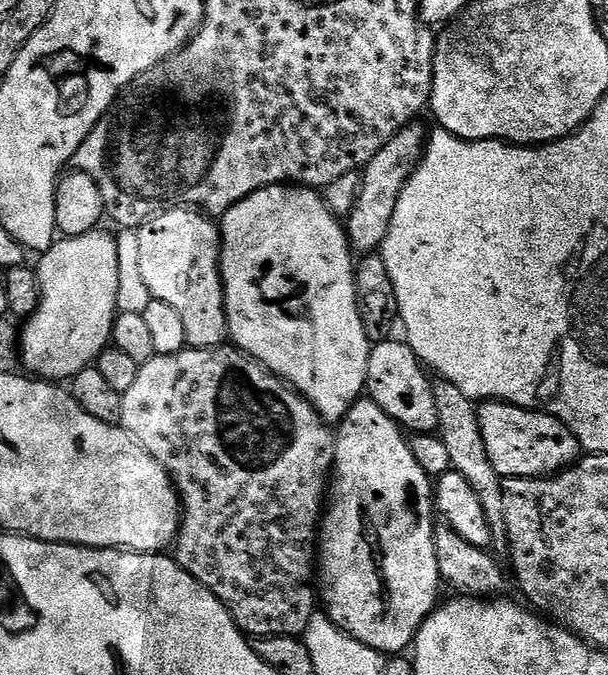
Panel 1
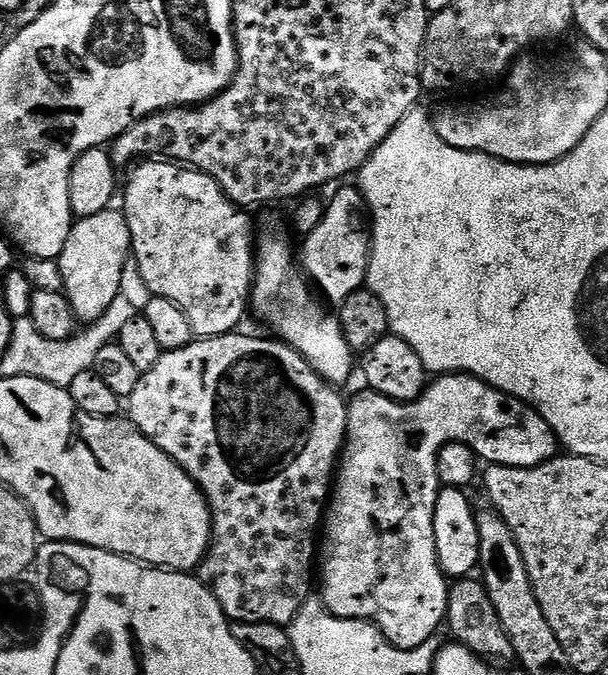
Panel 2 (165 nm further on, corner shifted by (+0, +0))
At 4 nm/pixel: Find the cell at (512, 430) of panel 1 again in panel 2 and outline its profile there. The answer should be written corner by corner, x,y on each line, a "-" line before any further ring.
462,372
451,374
440,374
425,387
424,392
417,400
402,401
391,400
382,394
371,390
363,390
357,394
348,404
348,434
346,447
338,461
338,471
334,476
334,487
330,493
330,503
326,508
326,527
322,532
322,560
324,556
324,593
322,599
328,611
333,612
338,618
347,620
367,620
375,624
376,628
394,646
402,650
414,650
422,646
426,641
437,635
436,631
442,628
448,615
448,589
450,587
449,577
445,576
440,568
436,543
434,542
434,514
430,510
430,496
424,493
424,483
436,480
436,459
440,448
450,442
462,442
469,445
481,461
489,460
489,465
510,466
511,468
533,468
539,464
545,464
558,452
558,441
554,430
542,418
540,412
524,403
524,401
490,386
477,376
465,376

